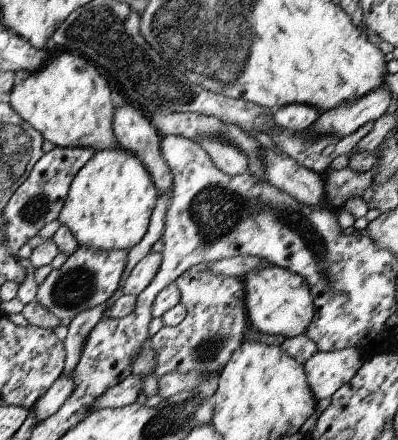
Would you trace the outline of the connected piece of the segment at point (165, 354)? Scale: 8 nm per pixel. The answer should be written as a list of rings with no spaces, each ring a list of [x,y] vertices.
[[[203,262],[185,271],[174,283],[188,313],[180,325],[164,326],[150,339],[156,354],[156,377],[175,371],[221,371],[250,330],[242,279],[211,274],[208,263]]]

